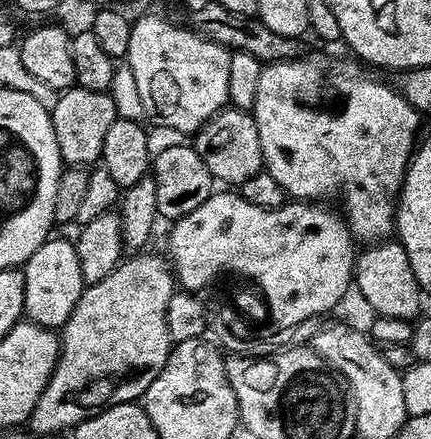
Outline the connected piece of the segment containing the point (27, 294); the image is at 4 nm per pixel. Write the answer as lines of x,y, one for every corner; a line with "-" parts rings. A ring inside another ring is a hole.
68,237
47,238
36,252
27,260
24,267
24,310
25,317
47,330
57,331
72,316
72,308
80,300
84,283
80,276
80,259
76,257
76,248

